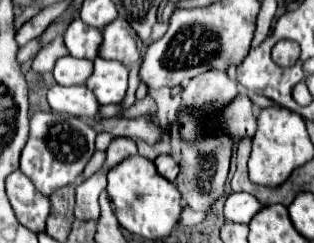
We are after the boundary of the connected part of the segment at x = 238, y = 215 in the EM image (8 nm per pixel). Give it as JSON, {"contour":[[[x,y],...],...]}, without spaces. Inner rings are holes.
{"contour":[[[231,194],[225,202],[225,220],[229,222],[241,222],[241,224],[249,224],[251,218],[261,210],[263,206],[259,204],[259,200],[251,194]]]}

